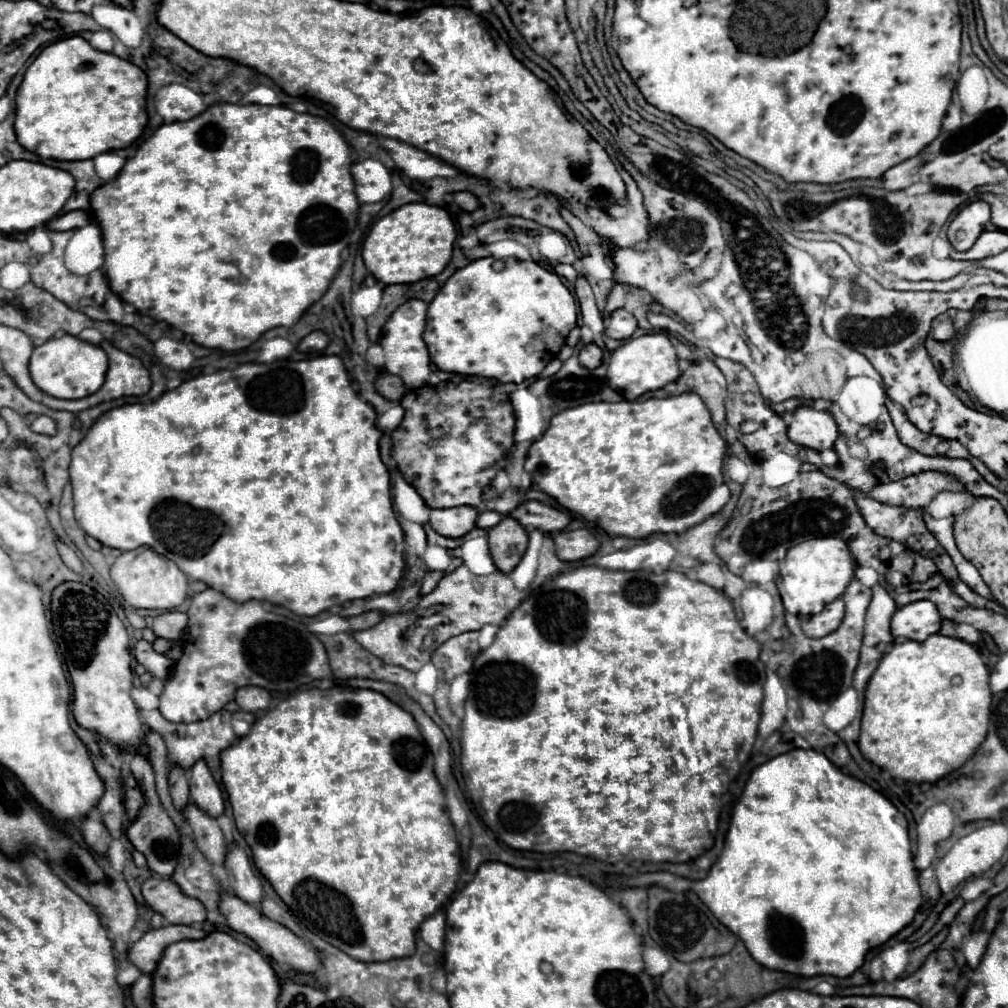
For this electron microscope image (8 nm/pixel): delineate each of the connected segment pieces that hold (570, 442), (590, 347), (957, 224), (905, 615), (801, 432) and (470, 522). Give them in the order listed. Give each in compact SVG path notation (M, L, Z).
M681 394L681 396L669 396L669 398L649 398L649 400L621 400L621 402L589 402L585 406L575 406L573 410L563 410L561 414L555 414L551 418L551 426L547 428L547 432L535 440L529 448L527 460L525 460L525 470L533 476L533 482L549 496L553 496L563 508L583 516L587 522L595 522L597 526L601 526L609 536L625 536L625 538L647 538L649 534L655 532L675 532L681 534L687 528L703 522L707 516L717 514L729 500L729 488L723 480L723 472L721 472L721 462L723 456L727 452L727 444L725 440L717 434L713 422L711 422L711 414L705 408L703 400L693 394Z
M585 344L585 346L581 348L581 352L579 352L579 362L581 362L581 366L585 366L585 368L589 368L589 370L597 368L597 366L601 364L601 358L603 358L603 352L601 352L601 348L599 348L597 344Z
M983 200L967 204L949 224L947 236L955 250L969 250L991 222L991 206Z
M917 600L901 606L891 618L891 632L895 638L923 642L927 636L937 634L941 628L941 616L933 602Z
M809 406L797 408L791 414L787 428L789 428L787 434L791 442L817 450L817 452L833 450L839 438L835 418L829 412L819 412Z
M455 506L449 510L431 510L429 524L435 532L447 538L465 536L477 520L477 510L473 506Z

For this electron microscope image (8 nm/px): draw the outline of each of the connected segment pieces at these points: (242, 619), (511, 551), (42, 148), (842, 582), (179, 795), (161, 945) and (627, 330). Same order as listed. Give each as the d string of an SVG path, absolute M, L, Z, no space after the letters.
M207 588L205 592L195 594L191 598L191 606L187 614L189 614L189 626L187 626L189 638L183 640L183 656L173 666L171 676L167 678L165 688L159 696L161 700L159 712L169 722L197 722L201 718L209 718L209 714L215 714L235 698L237 688L247 684L261 686L265 690L295 692L299 686L311 684L313 680L331 678L325 646L319 642L319 638L307 632L303 622L263 610L261 602L257 600L237 604L227 596L223 596L221 592Z
M511 516L503 518L489 530L489 550L495 566L503 574L509 574L527 550L527 530Z
M81 36L57 40L41 50L27 68L15 98L15 134L17 142L41 158L53 160L89 160L101 152L121 150L131 146L147 124L145 110L147 76L135 64L107 52L91 48Z
M811 538L787 550L779 568L779 592L789 614L819 614L823 606L837 600L853 580L855 562L841 538Z
M173 766L169 770L169 792L175 808L179 810L179 814L183 814L185 806L189 804L189 784L187 784L187 774L179 766Z
M161 926L157 930L149 930L137 940L129 950L129 960L143 972L153 974L163 950L179 940L201 940L205 932L197 926Z
M625 308L615 310L615 312L607 318L605 334L607 334L609 338L625 340L625 338L629 338L635 330L637 330L637 320L635 320L635 318L633 318L633 314L631 314L631 312L627 312Z

